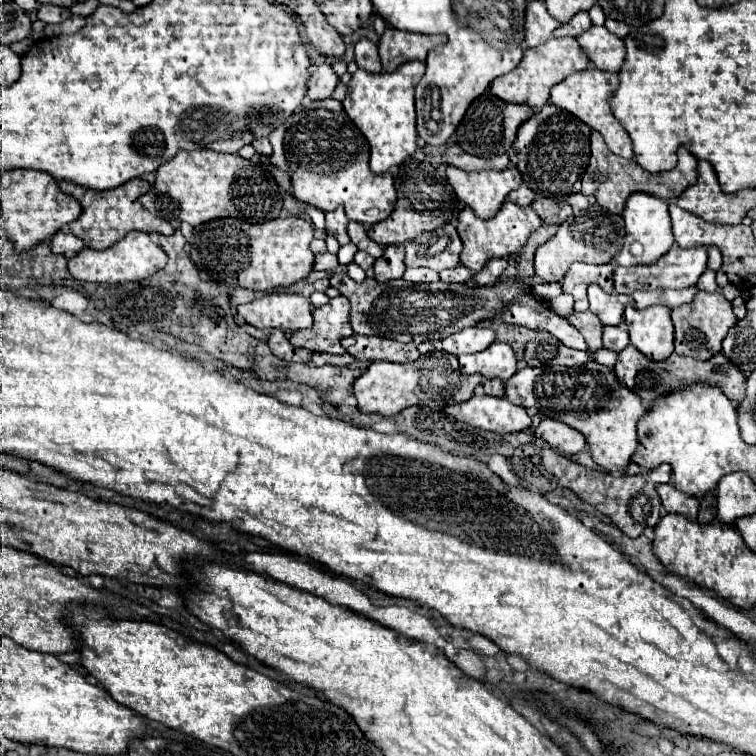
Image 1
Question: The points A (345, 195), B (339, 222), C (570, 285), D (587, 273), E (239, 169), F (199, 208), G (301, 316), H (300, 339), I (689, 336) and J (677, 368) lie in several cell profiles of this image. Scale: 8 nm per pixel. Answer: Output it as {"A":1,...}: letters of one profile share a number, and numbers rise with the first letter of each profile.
{"A":1,"B":2,"C":3,"D":3,"E":4,"F":4,"G":5,"H":6,"I":7,"J":8}

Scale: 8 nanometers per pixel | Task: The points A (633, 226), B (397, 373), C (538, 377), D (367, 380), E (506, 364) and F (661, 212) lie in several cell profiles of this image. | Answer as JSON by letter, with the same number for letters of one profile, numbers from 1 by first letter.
{"A":1,"B":2,"C":3,"D":2,"E":4,"F":1}

